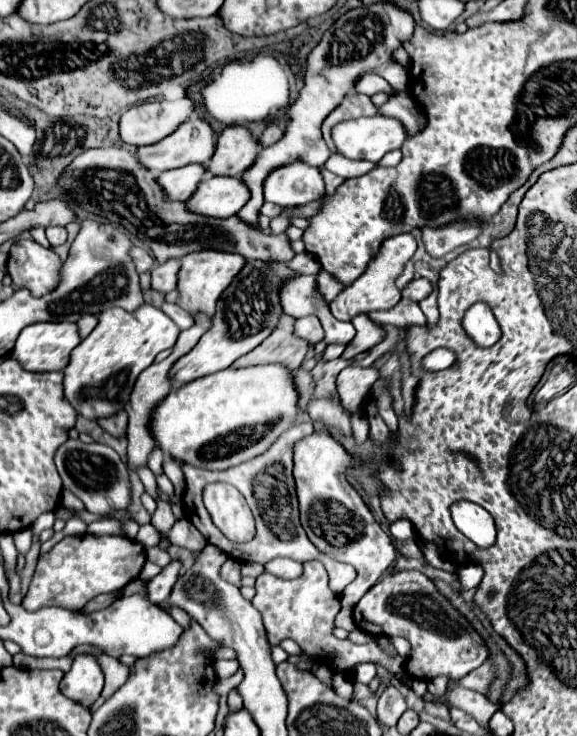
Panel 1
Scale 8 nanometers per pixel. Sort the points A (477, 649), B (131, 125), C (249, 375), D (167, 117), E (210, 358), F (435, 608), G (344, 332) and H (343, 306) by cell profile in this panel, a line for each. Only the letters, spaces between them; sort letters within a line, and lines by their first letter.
A F
B D
C
E
G
H

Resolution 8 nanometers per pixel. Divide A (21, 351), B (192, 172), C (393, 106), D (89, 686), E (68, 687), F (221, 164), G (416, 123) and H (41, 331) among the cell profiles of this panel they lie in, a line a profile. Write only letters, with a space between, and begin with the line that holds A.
A H
B
C G
D E
F

